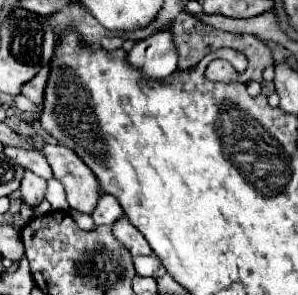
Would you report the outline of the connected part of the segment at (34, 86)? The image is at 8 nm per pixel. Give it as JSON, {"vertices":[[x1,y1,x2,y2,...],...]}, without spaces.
{"vertices":[[44,66,28,84,24,84,24,96,30,98,36,104,42,104,44,88,46,88,46,82,48,82,48,74,50,74,50,68]]}

